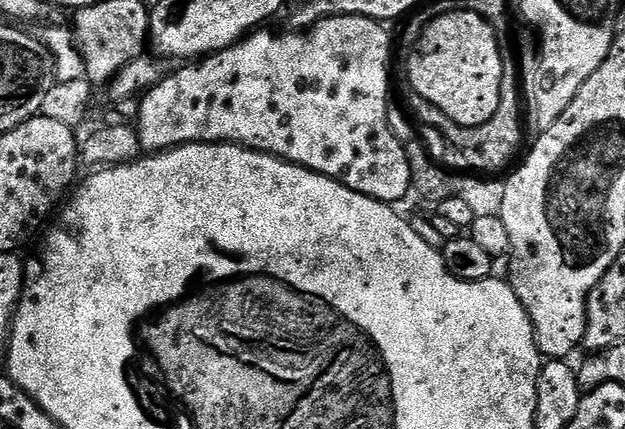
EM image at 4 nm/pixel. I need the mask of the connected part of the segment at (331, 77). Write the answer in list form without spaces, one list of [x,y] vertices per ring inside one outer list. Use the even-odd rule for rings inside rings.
[[[335,16],[334,18],[326,18],[322,22],[318,22],[313,28],[307,30],[287,30],[288,32],[282,33],[281,36],[275,36],[272,32],[264,32],[268,30],[256,30],[245,36],[239,44],[235,44],[232,48],[227,48],[221,52],[214,52],[210,56],[203,57],[199,62],[185,63],[183,66],[177,67],[180,68],[177,72],[172,72],[169,76],[167,73],[153,88],[143,93],[142,99],[139,101],[139,103],[141,102],[140,117],[134,120],[134,127],[140,139],[140,147],[145,153],[155,154],[157,152],[169,152],[171,148],[181,148],[184,144],[238,144],[242,148],[253,148],[256,152],[265,152],[271,156],[276,156],[280,160],[308,168],[311,172],[317,172],[323,176],[334,178],[338,183],[345,184],[350,190],[354,190],[358,194],[366,194],[370,198],[382,201],[384,204],[399,205],[399,200],[402,199],[408,191],[413,191],[414,181],[412,178],[412,167],[408,161],[408,148],[405,147],[405,145],[400,145],[400,140],[396,137],[396,132],[392,129],[391,122],[388,121],[388,59],[392,56],[392,40],[388,37],[388,32],[384,28],[387,27],[379,20],[371,20],[370,18],[362,18],[361,16]]]

